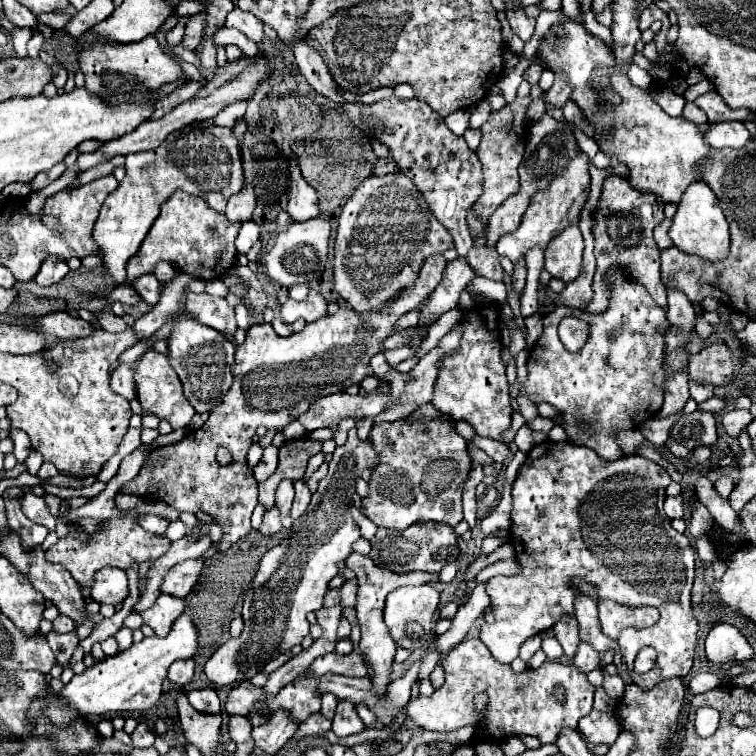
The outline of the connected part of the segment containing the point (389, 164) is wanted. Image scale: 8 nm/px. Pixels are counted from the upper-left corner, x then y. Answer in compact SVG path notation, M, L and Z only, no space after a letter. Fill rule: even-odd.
M384 157L384 159L378 159L376 165L374 165L374 175L386 175L386 173L394 173L398 171L398 165L396 161L390 157Z

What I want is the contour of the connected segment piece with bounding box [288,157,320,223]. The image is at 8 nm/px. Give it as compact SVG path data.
M294 157L290 161L290 193L288 193L288 215L300 223L306 217L318 217L320 205L316 191L304 181Z

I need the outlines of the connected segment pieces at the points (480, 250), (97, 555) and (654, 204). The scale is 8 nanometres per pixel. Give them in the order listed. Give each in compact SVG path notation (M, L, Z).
M482 233L474 237L474 247L470 249L470 261L468 265L478 273L480 277L502 281L504 279L504 269L500 265L496 249L486 249L486 243L482 241Z
M122 511L122 517L112 517L100 521L98 531L88 533L82 527L78 527L80 533L88 537L88 541L80 541L78 533L68 533L66 537L58 539L56 545L52 545L46 551L46 559L52 563L60 563L70 575L78 581L80 587L92 587L94 585L94 575L102 567L118 567L122 571L128 571L132 565L142 565L142 563L154 563L158 557L162 557L170 549L170 539L166 535L154 535L142 529L140 525L140 513L138 511Z
M608 177L602 187L600 203L592 213L592 235L596 239L594 255L596 255L596 275L592 283L594 297L590 303L580 307L586 313L600 313L606 309L606 285L602 281L602 273L610 265L622 265L638 283L642 283L654 301L666 307L666 289L660 279L660 251L652 239L654 227L664 219L664 203L648 193L638 193L626 185L624 177Z

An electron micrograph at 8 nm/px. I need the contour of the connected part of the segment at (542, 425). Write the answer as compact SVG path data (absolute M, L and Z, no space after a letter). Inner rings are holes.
M534 417L534 419L530 419L530 421L526 421L526 425L532 429L532 431L542 431L542 433L548 433L552 427L554 427L554 423L550 421L550 419L544 419L544 417Z

